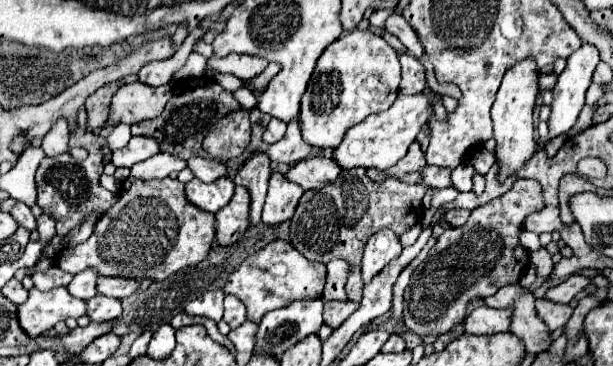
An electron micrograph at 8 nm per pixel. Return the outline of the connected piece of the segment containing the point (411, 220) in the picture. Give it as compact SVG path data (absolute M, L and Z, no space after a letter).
M426 165L424 181L420 181L420 185L404 185L404 181L394 181L394 177L376 183L366 175L366 169L362 167L342 171L334 183L326 185L320 191L306 191L302 195L290 221L290 243L310 261L328 263L336 257L346 259L352 265L348 297L350 301L360 301L364 287L360 261L368 237L386 227L396 231L396 235L402 235L406 229L418 223L422 217L424 189L428 189L428 185L432 185L434 189L450 187L450 173L452 171L448 169Z

